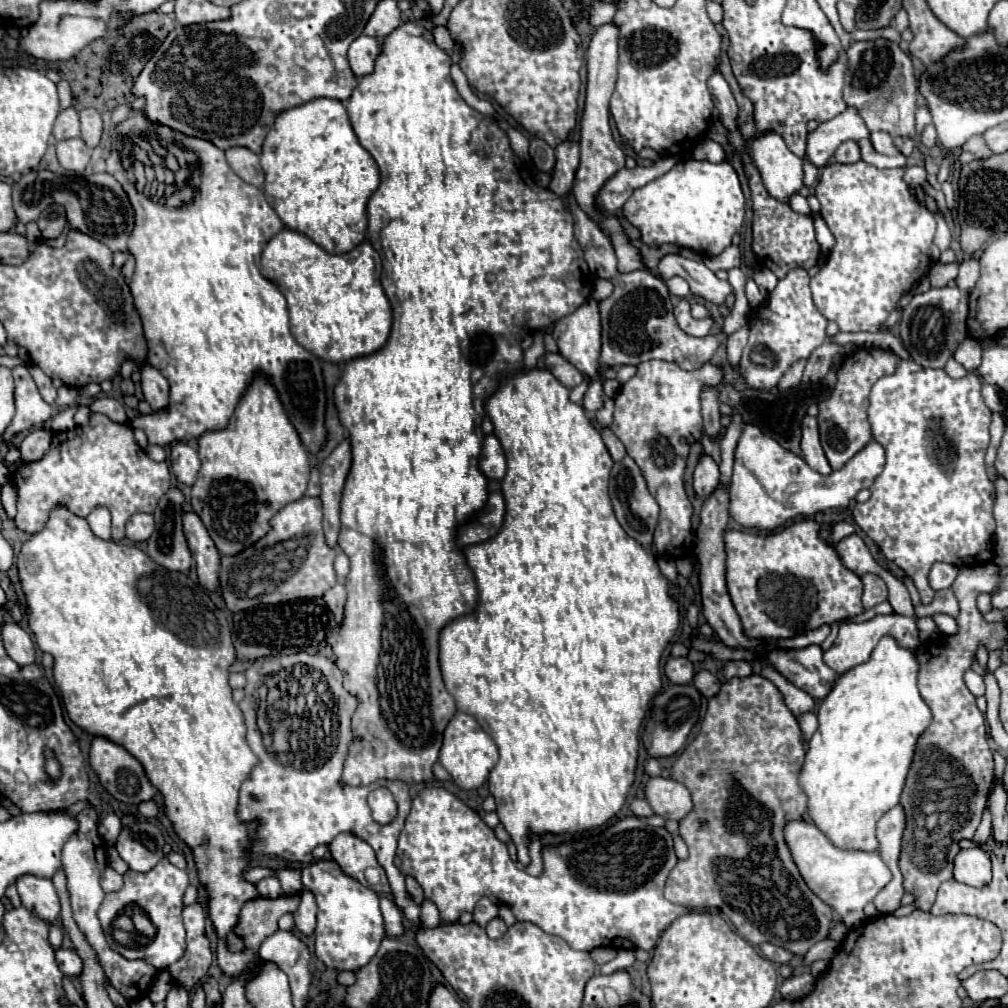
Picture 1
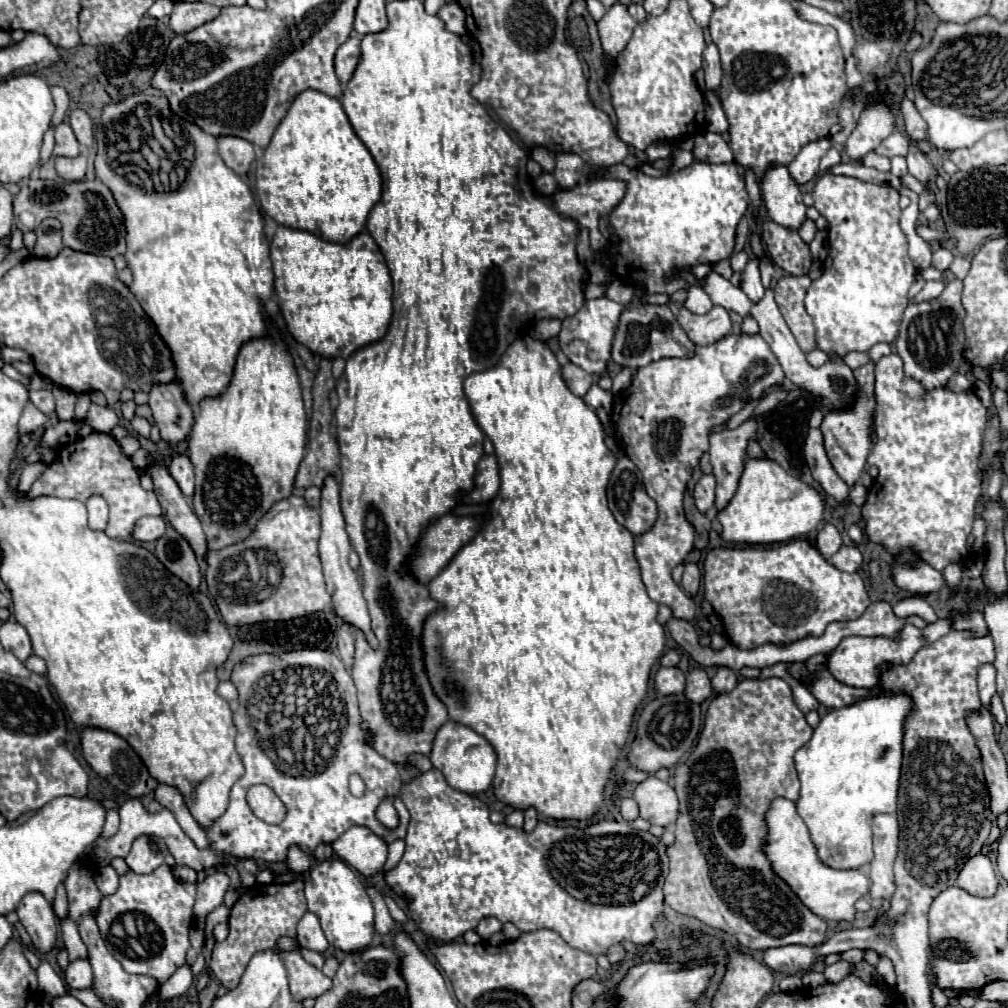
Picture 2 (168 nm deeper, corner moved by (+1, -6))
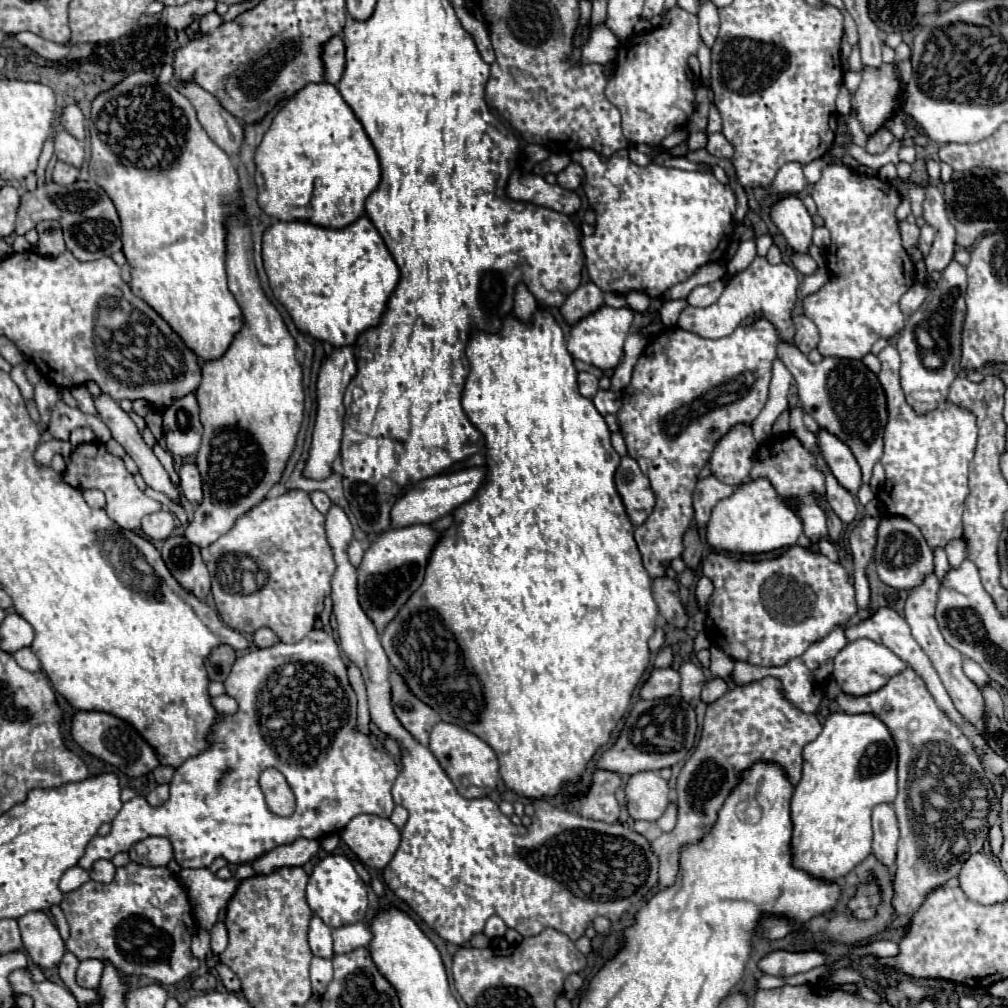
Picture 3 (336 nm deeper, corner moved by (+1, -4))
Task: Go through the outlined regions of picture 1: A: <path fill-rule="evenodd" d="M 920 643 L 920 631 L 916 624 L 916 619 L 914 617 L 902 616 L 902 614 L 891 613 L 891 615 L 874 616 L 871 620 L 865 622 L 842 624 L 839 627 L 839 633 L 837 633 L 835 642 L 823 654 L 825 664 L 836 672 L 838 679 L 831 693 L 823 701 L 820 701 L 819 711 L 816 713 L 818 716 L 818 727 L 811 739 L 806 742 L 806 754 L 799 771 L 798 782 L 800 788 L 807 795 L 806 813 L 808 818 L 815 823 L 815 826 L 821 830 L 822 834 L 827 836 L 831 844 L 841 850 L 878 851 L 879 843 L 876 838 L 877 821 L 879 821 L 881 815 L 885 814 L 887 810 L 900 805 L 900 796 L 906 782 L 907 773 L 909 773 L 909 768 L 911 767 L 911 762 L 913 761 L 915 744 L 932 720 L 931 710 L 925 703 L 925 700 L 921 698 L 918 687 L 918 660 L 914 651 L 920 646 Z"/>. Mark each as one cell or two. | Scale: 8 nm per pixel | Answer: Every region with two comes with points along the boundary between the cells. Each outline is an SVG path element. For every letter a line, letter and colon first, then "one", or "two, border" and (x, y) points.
A: two, border (913, 651), (901, 647), (891, 636), (885, 635), (874, 646), (865, 661), (838, 675)

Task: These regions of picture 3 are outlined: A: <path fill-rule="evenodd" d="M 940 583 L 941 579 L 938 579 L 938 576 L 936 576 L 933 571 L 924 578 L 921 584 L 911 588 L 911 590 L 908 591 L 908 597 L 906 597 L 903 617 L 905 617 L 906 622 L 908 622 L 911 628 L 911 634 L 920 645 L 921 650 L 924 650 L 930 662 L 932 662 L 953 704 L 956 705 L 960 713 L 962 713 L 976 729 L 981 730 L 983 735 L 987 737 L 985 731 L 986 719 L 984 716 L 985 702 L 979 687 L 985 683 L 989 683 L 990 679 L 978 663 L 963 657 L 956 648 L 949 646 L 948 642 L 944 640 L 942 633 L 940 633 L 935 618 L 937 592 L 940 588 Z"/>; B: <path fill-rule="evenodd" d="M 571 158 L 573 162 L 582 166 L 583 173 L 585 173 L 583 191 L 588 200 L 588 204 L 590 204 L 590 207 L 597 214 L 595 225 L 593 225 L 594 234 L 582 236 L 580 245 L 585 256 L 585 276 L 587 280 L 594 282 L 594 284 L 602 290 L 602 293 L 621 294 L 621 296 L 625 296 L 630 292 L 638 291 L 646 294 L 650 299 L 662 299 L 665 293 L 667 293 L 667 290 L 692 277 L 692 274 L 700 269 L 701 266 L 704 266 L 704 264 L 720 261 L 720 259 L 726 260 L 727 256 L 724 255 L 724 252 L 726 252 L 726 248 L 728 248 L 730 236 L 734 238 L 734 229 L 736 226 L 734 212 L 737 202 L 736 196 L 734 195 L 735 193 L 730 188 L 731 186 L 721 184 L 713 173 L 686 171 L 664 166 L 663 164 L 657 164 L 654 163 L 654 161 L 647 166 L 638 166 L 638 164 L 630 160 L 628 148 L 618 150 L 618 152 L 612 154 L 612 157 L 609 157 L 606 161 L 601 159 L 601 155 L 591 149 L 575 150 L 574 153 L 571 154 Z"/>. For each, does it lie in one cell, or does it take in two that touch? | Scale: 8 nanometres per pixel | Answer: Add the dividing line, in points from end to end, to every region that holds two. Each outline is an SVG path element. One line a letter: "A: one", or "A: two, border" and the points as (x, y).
A: two, border (965, 658), (961, 662), (962, 670), (979, 686)
B: one

